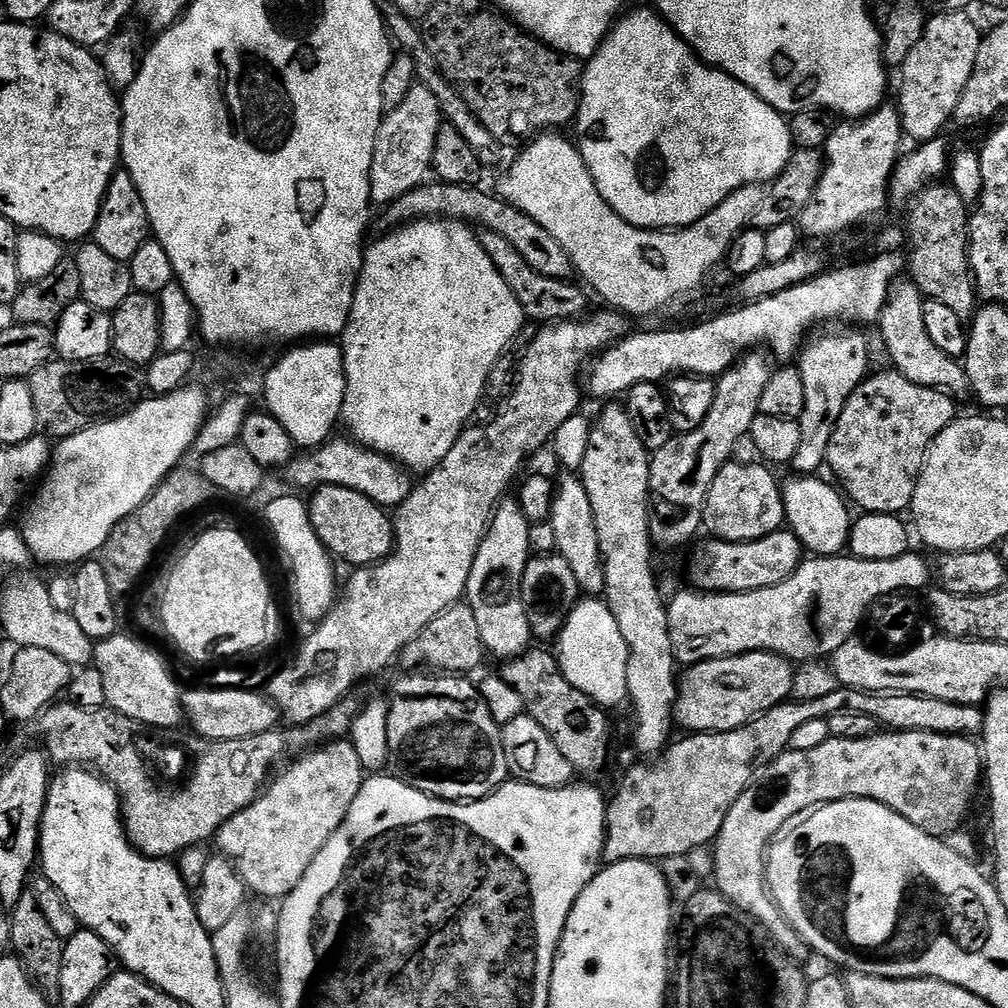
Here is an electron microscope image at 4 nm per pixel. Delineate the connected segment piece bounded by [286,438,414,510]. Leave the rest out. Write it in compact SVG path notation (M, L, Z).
M333 438L328 443L311 449L307 454L297 455L287 465L287 472L289 482L300 488L315 490L323 484L346 486L350 490L358 490L358 494L366 494L366 498L370 498L385 510L399 506L412 493L414 487L414 480L411 480L413 477L404 465L396 463L382 452L371 452L351 438Z

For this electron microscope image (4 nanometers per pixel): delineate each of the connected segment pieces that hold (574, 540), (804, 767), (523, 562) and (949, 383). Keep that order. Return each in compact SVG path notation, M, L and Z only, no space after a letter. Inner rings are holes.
M564 474L560 480L557 479L548 522L554 528L557 553L569 562L581 591L592 598L601 595L605 586L605 574L598 546L597 526L594 525L589 495L577 475Z
M880 730L866 738L829 738L814 750L783 752L773 764L768 764L756 773L752 785L742 793L738 802L734 802L734 806L730 806L730 814L726 814L726 822L722 822L722 830L716 835L712 852L715 891L722 893L734 906L754 917L785 952L797 954L796 952L805 951L804 941L780 913L776 899L768 890L768 849L785 826L819 808L821 804L833 804L835 800L873 800L902 814L922 830L933 834L947 834L957 831L963 825L960 823L967 818L979 788L981 791L982 748L975 739L967 736Z
M501 499L492 514L488 531L478 546L478 554L470 570L466 593L466 603L474 610L485 649L491 655L493 652L500 662L510 661L529 651L534 640L520 593L520 583L524 580L524 571L530 559L530 521L519 503L508 499Z
M900 278L888 291L888 301L880 311L878 329L884 339L884 348L892 359L891 367L900 372L910 382L927 388L939 388L949 394L969 391L968 379L964 373L964 365L955 356L942 354L934 342L930 342L930 334L926 334L926 324L922 322L922 310L925 297L920 295L911 279Z

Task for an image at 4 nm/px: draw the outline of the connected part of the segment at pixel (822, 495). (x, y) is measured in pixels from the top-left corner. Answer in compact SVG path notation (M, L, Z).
M804 474L799 478L792 478L796 480L784 480L782 484L782 491L784 494L784 518L787 527L790 531L797 536L797 538L803 544L803 547L807 549L809 553L818 556L839 556L847 549L848 536L852 533L852 526L854 523L853 513L848 513L850 504L847 499L842 495L839 487L827 484L824 480L816 480L815 475Z

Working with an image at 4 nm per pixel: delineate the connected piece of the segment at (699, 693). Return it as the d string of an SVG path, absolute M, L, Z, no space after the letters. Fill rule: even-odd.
M747 652L742 655L724 656L722 659L704 660L702 663L691 665L685 672L687 672L687 674L685 677L684 675L681 677L678 686L676 707L673 708L673 719L679 729L682 727L684 728L683 731L695 734L698 732L729 732L730 730L738 729L743 725L749 724L754 717L760 716L766 710L772 709L774 706L789 699L793 690L795 667L793 663L785 659L784 656L774 655L772 652Z

